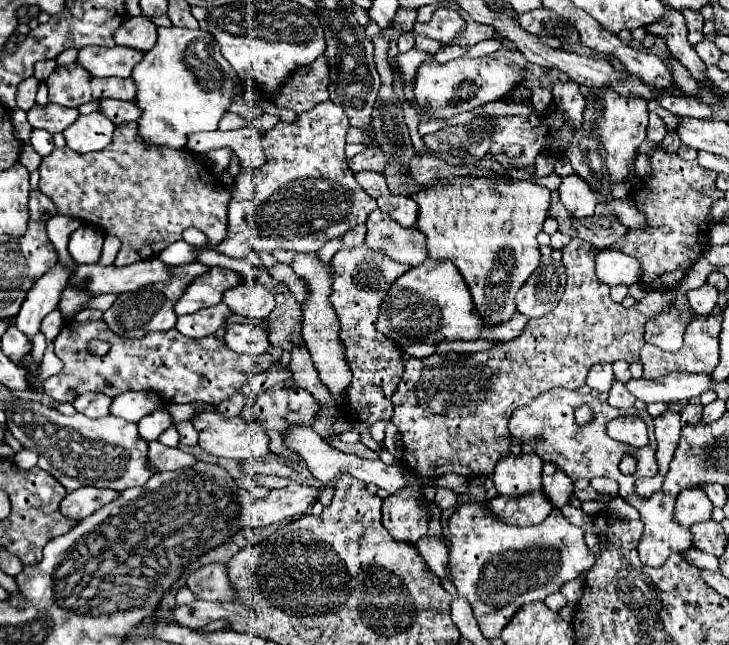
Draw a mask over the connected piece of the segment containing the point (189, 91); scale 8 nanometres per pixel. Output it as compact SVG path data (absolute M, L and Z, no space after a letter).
M160 27L156 47L144 55L144 59L132 69L132 75L130 75L136 83L136 105L142 111L136 125L138 125L138 135L142 137L144 145L182 149L186 147L190 133L216 131L218 121L222 119L222 115L226 113L232 101L232 89L234 89L232 75L234 75L232 67L226 63L226 59L220 53L220 45L208 31Z

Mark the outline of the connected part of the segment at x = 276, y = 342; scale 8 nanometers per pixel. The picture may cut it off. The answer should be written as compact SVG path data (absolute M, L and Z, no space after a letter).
M292 291L276 295L276 309L266 317L268 321L268 339L274 347L292 351L294 347L304 347L300 335L302 327L302 309Z

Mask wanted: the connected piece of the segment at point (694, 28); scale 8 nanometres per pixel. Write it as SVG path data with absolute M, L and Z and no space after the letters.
M684 11L682 15L684 15L684 19L686 19L690 45L694 45L694 43L698 43L700 39L704 39L704 35L702 35L702 27L704 27L702 13L700 13L700 11Z

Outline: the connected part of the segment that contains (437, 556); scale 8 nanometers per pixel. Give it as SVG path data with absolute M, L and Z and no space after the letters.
M422 537L416 543L416 549L420 555L426 559L430 571L438 577L446 577L446 557L448 557L448 547L442 537Z

